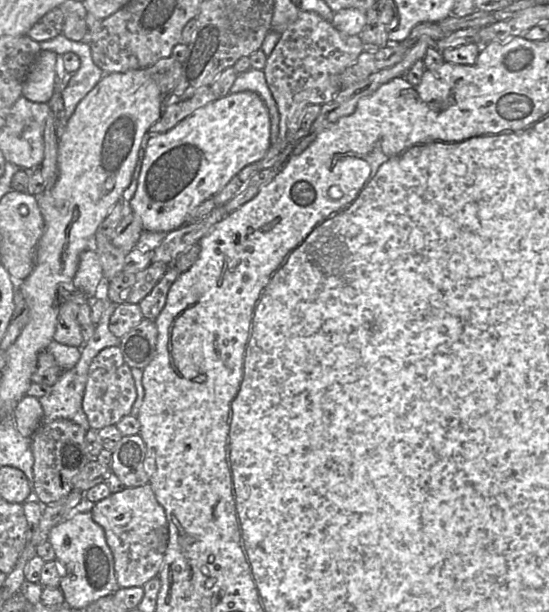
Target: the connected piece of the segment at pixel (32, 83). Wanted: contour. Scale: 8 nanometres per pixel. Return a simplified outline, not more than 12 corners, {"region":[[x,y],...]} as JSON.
{"region":[[42,50],[22,95],[47,103],[54,92],[57,54]]}

